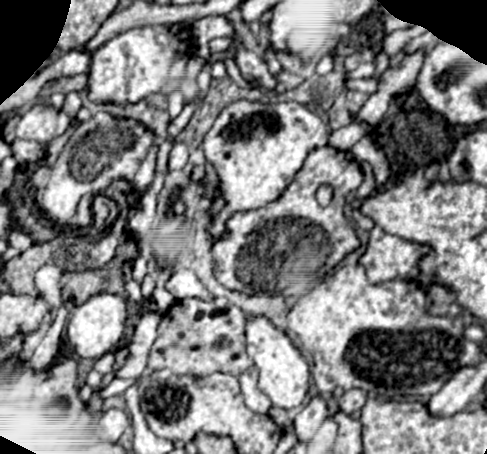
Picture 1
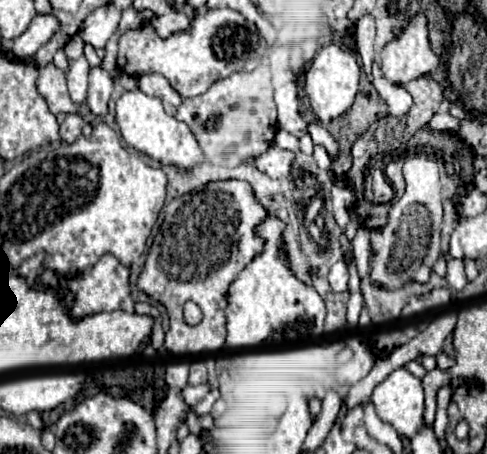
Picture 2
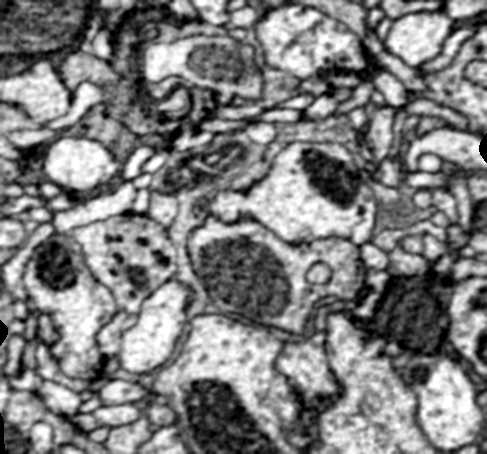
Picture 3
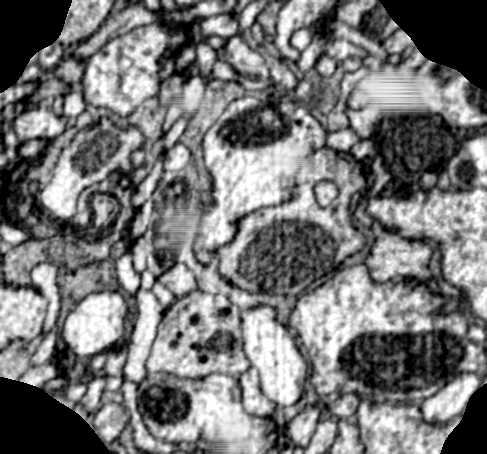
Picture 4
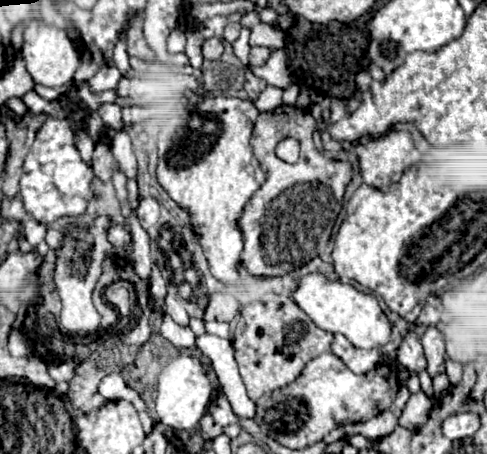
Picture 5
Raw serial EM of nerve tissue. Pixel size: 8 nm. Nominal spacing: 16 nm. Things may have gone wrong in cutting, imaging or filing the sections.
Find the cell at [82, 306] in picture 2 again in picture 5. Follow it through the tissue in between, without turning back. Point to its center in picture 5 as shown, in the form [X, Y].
[377, 161]

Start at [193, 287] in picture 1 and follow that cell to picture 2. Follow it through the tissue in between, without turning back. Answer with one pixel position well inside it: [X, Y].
[276, 162]

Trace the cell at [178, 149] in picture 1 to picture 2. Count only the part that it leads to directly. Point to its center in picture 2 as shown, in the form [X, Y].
[339, 277]

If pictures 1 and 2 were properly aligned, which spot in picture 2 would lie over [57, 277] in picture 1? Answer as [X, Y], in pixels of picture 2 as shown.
[389, 107]

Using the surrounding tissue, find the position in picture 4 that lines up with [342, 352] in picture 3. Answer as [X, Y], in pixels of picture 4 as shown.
[402, 220]

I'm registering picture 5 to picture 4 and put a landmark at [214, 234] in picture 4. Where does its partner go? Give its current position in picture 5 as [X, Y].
[225, 250]

